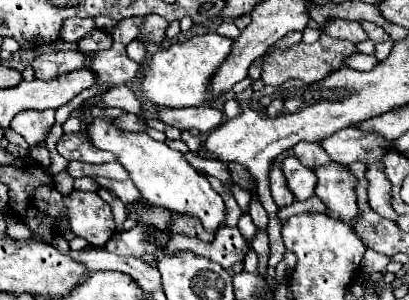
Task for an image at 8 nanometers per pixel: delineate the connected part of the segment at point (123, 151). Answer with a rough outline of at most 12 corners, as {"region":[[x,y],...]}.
{"region":[[94,117],[84,133],[116,155],[150,205],[192,213],[210,233],[222,197],[146,131]]}

